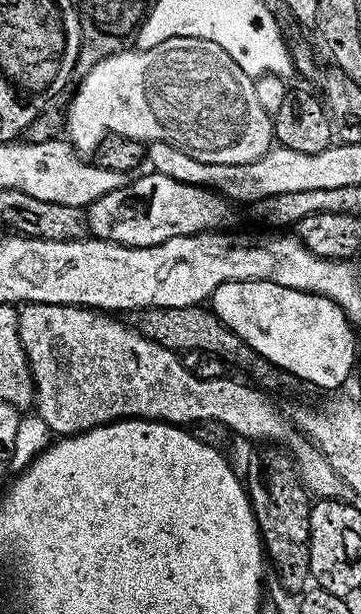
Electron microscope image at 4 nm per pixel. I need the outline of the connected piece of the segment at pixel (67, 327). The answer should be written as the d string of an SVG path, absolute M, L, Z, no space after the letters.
M25 304L22 305L18 309L18 321L19 321L19 340L20 340L20 345L23 347L24 353L27 356L27 364L29 368L31 369L31 376L32 376L32 382L35 384L35 401L34 401L34 411L39 415L39 417L42 418L42 420L45 422L45 426L49 426L49 430L59 438L62 438L64 436L80 436L81 433L83 432L88 432L89 430L93 430L94 428L100 428L102 424L111 424L115 420L161 420L163 421L164 424L173 424L176 426L195 426L191 424L195 424L198 422L198 420L212 420L213 423L215 424L224 424L225 427L228 428L229 431L231 432L236 432L237 435L239 436L244 436L245 439L247 440L259 440L255 442L262 442L264 445L267 446L282 446L286 451L289 453L290 457L292 460L295 462L295 467L299 469L299 476L303 480L303 485L307 488L307 491L314 494L316 497L319 498L339 498L344 495L343 492L345 492L345 485L342 480L340 480L339 475L335 473L333 470L333 466L329 466L329 462L325 458L325 454L321 454L321 450L319 448L316 448L314 444L311 443L310 440L307 439L306 436L303 435L302 432L296 430L290 419L286 415L283 416L281 413L278 412L277 409L275 409L275 404L273 401L274 399L268 398L268 395L264 392L261 391L258 387L252 386L250 383L247 384L242 384L241 381L239 380L229 380L226 375L221 376L219 378L213 378L212 380L202 380L197 376L197 374L194 371L191 371L187 369L181 362L180 357L176 355L176 353L172 352L171 349L166 348L165 346L161 346L157 342L153 342L149 338L145 338L142 334L138 332L134 327L131 328L127 324L122 324L121 321L122 319L116 318L114 315L111 314L104 314L94 308L80 308L76 305L73 304Z

